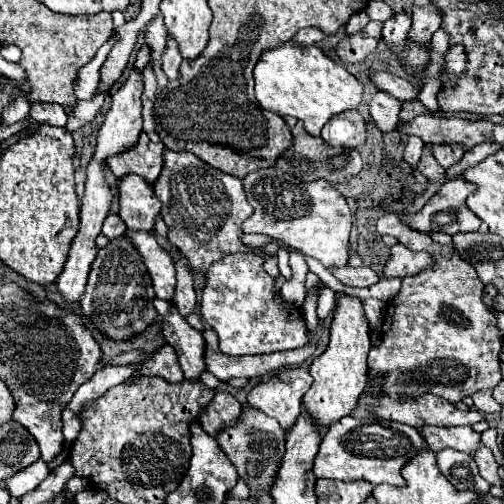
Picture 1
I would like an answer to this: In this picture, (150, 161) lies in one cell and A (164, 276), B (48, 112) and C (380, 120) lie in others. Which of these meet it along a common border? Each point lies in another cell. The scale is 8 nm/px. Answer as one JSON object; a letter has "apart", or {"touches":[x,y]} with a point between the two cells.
{"A":"apart","B":"apart","C":"apart"}

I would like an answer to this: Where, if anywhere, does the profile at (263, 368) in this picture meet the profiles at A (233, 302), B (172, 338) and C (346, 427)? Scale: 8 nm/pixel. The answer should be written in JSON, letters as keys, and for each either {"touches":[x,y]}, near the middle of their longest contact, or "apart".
{"A":{"touches":[243,354]},"B":{"touches":[204,351]},"C":"apart"}

